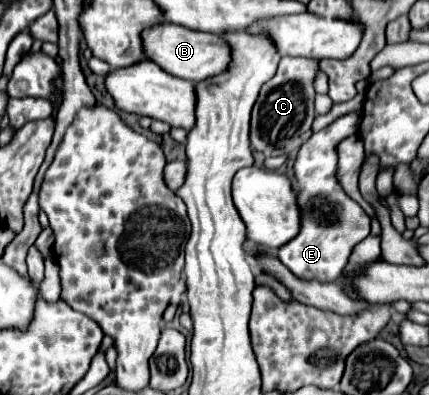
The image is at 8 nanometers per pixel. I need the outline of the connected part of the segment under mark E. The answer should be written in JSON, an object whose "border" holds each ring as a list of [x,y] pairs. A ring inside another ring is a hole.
{"border":[[[349,112],[339,116],[333,124],[313,134],[299,150],[295,160],[295,176],[299,188],[299,208],[303,214],[303,232],[295,236],[287,246],[281,246],[277,258],[299,278],[299,280],[335,280],[341,276],[353,248],[369,236],[369,216],[367,212],[351,200],[335,180],[337,154],[335,146],[359,130],[361,114]]]}

